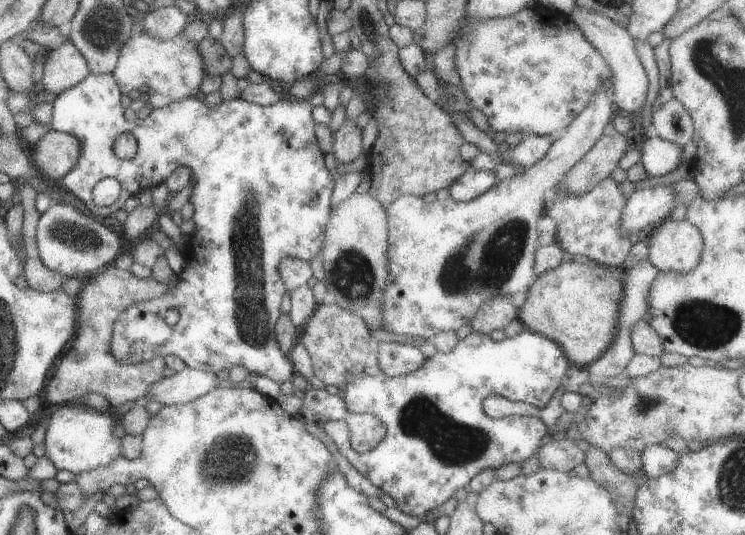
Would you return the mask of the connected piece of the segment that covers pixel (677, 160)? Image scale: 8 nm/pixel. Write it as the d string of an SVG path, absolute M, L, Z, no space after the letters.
M649 135L642 146L641 164L649 177L673 176L682 162L683 148L662 138Z

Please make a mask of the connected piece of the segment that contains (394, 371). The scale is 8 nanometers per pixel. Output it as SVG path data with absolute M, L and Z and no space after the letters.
M373 342L377 365L386 377L400 377L419 370L427 359L418 347L408 344Z

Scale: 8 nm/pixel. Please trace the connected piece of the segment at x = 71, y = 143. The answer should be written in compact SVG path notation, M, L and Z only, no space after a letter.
M50 129L29 154L46 179L60 181L77 166L81 151L80 142L73 135Z

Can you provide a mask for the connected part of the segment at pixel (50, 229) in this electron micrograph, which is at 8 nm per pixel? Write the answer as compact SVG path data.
M61 203L52 204L44 214L40 214L35 238L44 266L70 278L78 277L80 280L91 278L111 265L124 245L114 230L94 220L92 214L82 214L70 204Z

